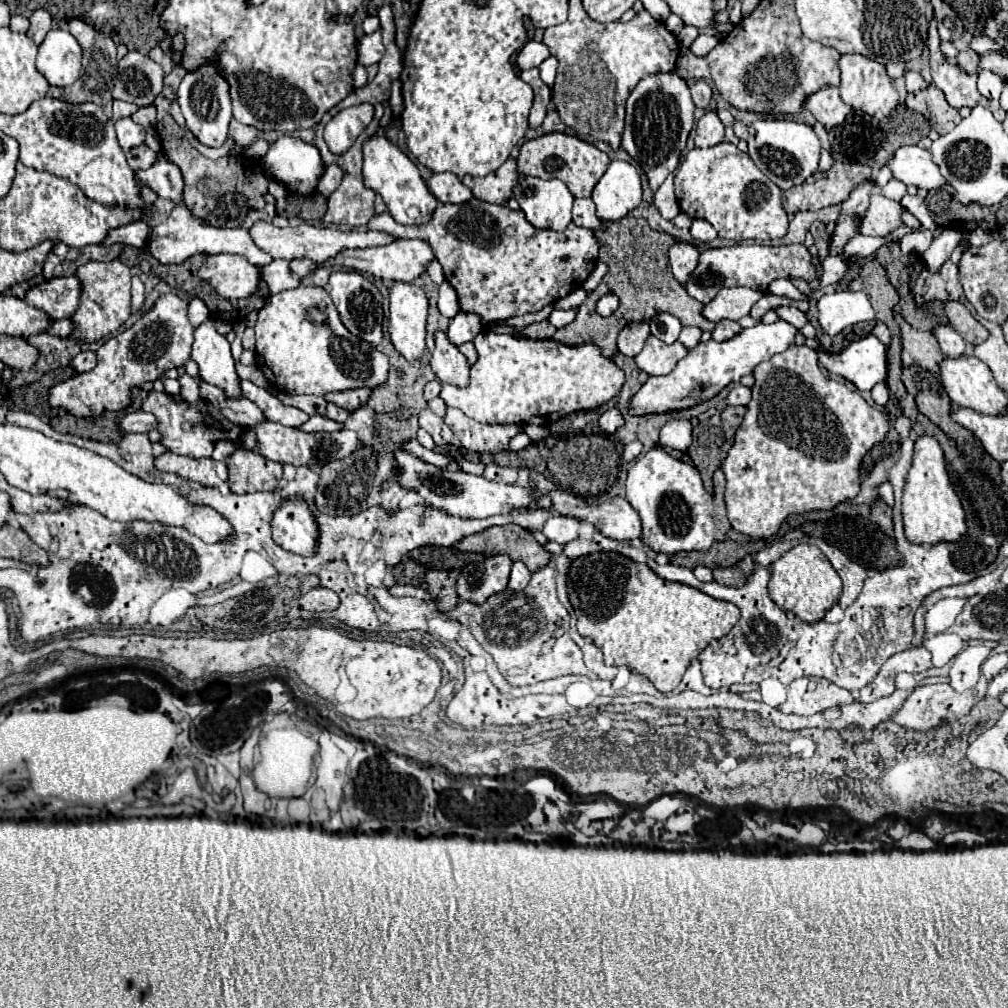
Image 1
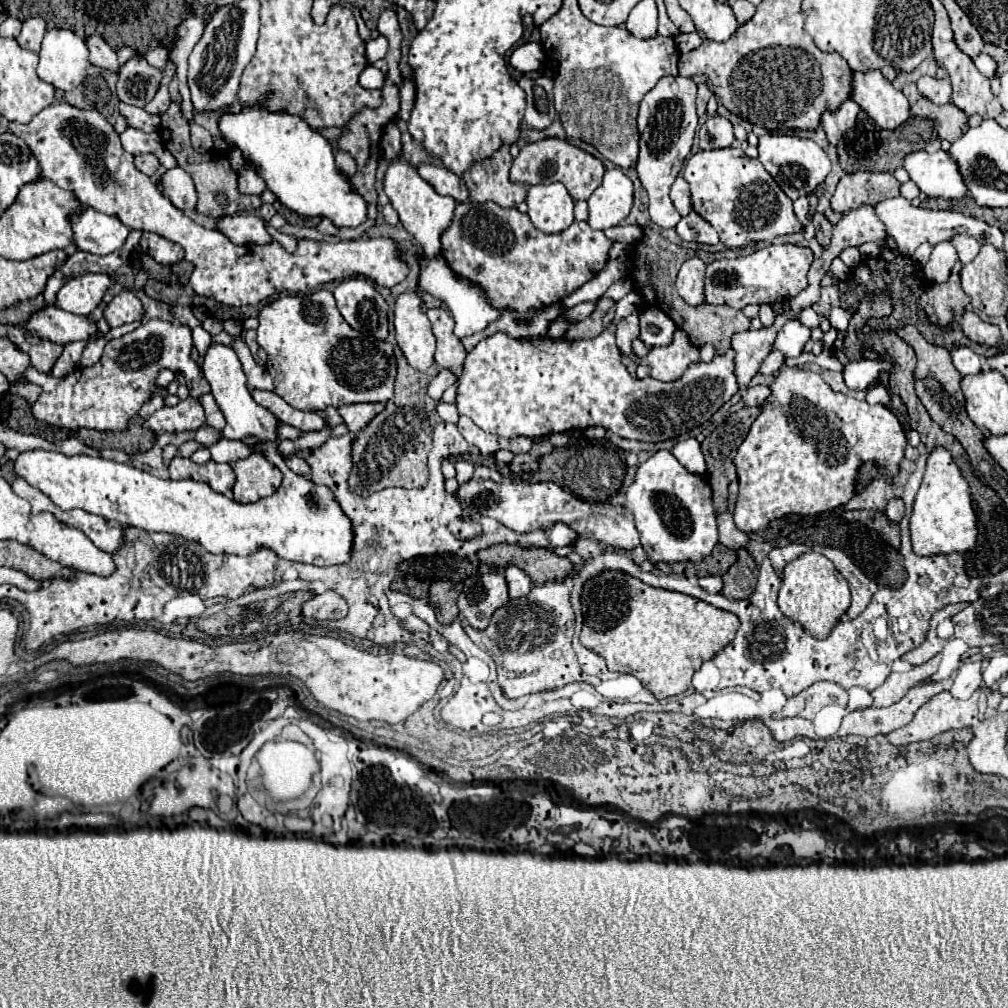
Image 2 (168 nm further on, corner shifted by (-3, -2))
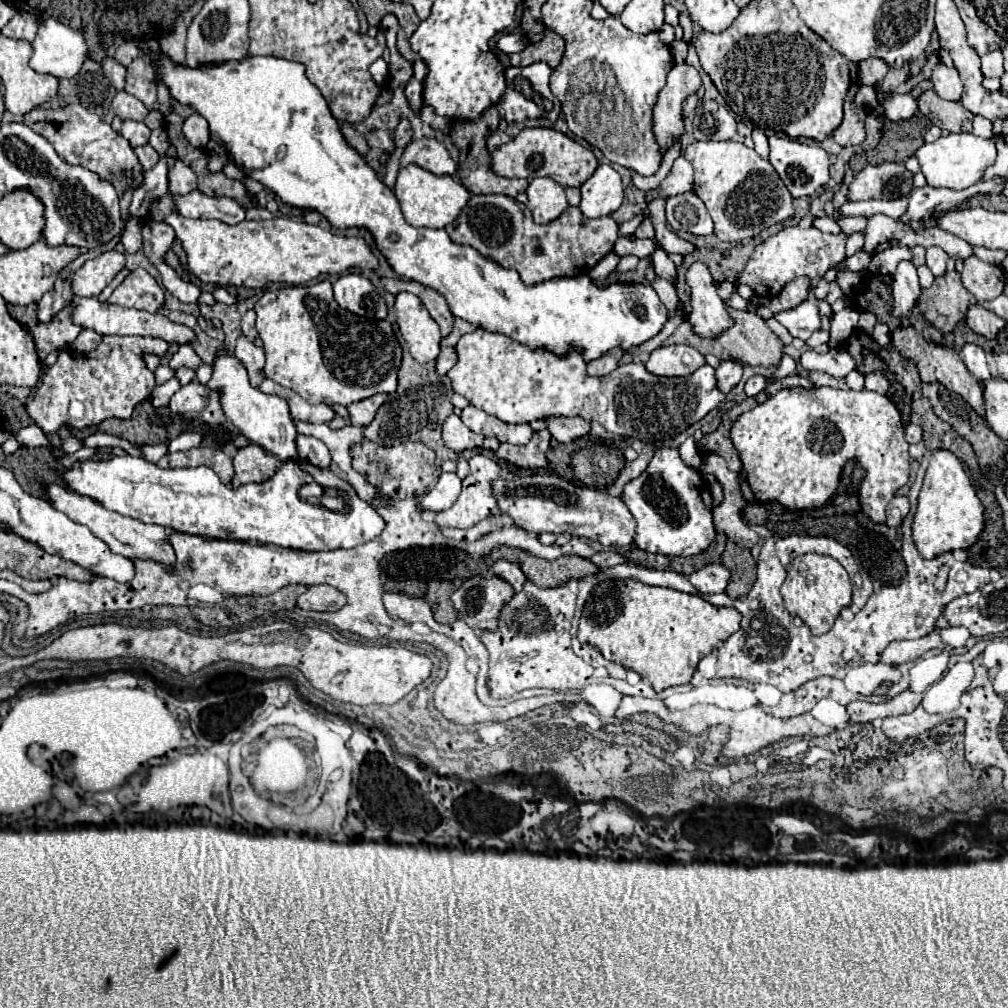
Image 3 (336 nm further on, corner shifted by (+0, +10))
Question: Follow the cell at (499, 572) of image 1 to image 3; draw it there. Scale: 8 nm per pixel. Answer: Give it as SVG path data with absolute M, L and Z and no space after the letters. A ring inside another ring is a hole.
M475 575L471 579L465 579L463 585L451 595L451 601L455 605L455 609L459 611L461 619L471 627L471 629L495 629L497 627L497 617L499 617L499 611L501 607L513 597L513 589L511 585L507 585L507 581L503 581L501 577L481 577L481 575Z

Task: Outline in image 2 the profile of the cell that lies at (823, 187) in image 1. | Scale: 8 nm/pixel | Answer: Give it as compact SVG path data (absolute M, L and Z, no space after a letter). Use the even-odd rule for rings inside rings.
M852 173L838 183L830 203L834 211L848 213L862 205L876 205L898 195L900 183L892 173Z

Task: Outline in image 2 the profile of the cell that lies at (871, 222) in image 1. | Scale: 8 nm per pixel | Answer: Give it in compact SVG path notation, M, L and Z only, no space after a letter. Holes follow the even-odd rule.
M894 197L894 199L886 199L882 203L876 205L876 213L882 219L882 223L886 225L886 231L890 237L894 237L894 241L900 247L902 255L912 255L914 249L922 243L930 243L930 245L938 245L942 241L950 241L954 235L958 233L966 233L970 237L974 237L978 243L990 243L996 249L1004 247L1004 233L998 227L988 225L986 221L980 221L976 217L966 217L958 211L930 211L930 209L922 209L922 207L912 207L908 199L904 197Z

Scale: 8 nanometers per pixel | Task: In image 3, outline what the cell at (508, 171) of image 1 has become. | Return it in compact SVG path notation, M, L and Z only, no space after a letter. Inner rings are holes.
M495 107L487 109L481 119L477 121L469 121L469 123L455 123L449 139L451 143L459 149L459 179L465 185L467 191L471 193L481 193L481 195L489 195L489 193L503 193L509 197L517 197L517 193L527 189L527 179L505 179L493 173L491 169L491 153L487 151L487 139L499 129L499 111Z

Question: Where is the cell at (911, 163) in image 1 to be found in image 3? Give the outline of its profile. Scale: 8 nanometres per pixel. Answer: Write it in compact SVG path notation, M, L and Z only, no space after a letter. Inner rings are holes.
M949 133L947 137L939 137L933 143L923 143L915 151L915 157L929 187L947 187L961 191L975 185L981 179L985 167L995 161L995 145L993 141L975 137L973 133Z

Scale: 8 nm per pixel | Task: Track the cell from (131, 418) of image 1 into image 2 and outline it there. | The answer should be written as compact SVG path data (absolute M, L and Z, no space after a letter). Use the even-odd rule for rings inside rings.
M188 397L174 407L162 407L146 421L146 429L154 433L162 433L162 431L172 433L172 431L188 431L188 429L196 431L202 425L206 425L204 407L194 397Z

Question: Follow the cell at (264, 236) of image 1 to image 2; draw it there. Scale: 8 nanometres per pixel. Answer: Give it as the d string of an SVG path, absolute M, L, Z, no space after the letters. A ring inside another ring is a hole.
M226 215L218 217L216 229L222 231L236 245L266 245L272 241L264 227L264 219L256 215Z

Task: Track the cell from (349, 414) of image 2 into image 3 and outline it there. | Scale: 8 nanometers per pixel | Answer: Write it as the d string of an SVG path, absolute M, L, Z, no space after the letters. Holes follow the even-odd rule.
M379 393L379 395L375 395L375 397L367 397L367 399L363 399L363 401L351 403L351 405L347 407L351 423L357 425L357 427L369 425L369 423L373 421L373 417L375 417L375 411L379 409L381 403L385 403L385 399L387 399L387 395L385 395L385 393Z

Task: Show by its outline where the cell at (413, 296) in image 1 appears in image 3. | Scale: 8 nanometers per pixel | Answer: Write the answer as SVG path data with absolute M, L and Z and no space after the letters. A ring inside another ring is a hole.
M397 293L395 301L397 325L409 345L411 357L419 363L437 359L439 355L439 325L431 319L425 305L413 293Z

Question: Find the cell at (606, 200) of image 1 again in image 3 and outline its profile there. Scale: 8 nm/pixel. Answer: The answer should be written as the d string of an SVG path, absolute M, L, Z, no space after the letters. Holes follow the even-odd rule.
M599 165L581 185L581 213L589 219L611 215L623 203L621 175L611 165Z

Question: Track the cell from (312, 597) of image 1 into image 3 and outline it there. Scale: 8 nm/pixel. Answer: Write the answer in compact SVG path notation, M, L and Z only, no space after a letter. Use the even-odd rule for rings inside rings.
M311 585L297 597L297 607L305 611L337 611L347 603L347 597L331 585Z

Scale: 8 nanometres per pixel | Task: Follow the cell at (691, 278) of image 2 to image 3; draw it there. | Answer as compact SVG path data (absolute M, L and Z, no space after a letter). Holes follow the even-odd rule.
M703 261L689 265L685 273L685 283L691 287L691 315L693 331L701 337L717 337L723 329L733 325L733 319L725 311L725 303L715 291L715 281L709 267Z

